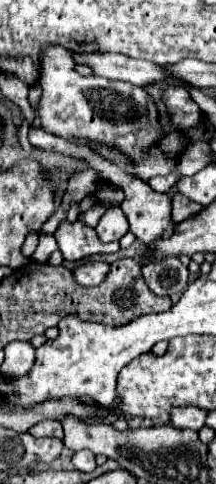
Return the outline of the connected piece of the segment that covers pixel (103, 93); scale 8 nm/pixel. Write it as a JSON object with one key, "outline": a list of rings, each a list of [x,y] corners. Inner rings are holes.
{"outline":[[[48,45],[42,53],[42,99],[38,103],[38,113],[42,119],[42,129],[60,137],[88,137],[104,141],[136,161],[134,175],[148,181],[154,175],[168,175],[178,159],[168,159],[160,149],[156,149],[158,115],[154,101],[138,85],[126,81],[112,81],[98,75],[82,77],[74,71],[72,53],[60,45]]]}

